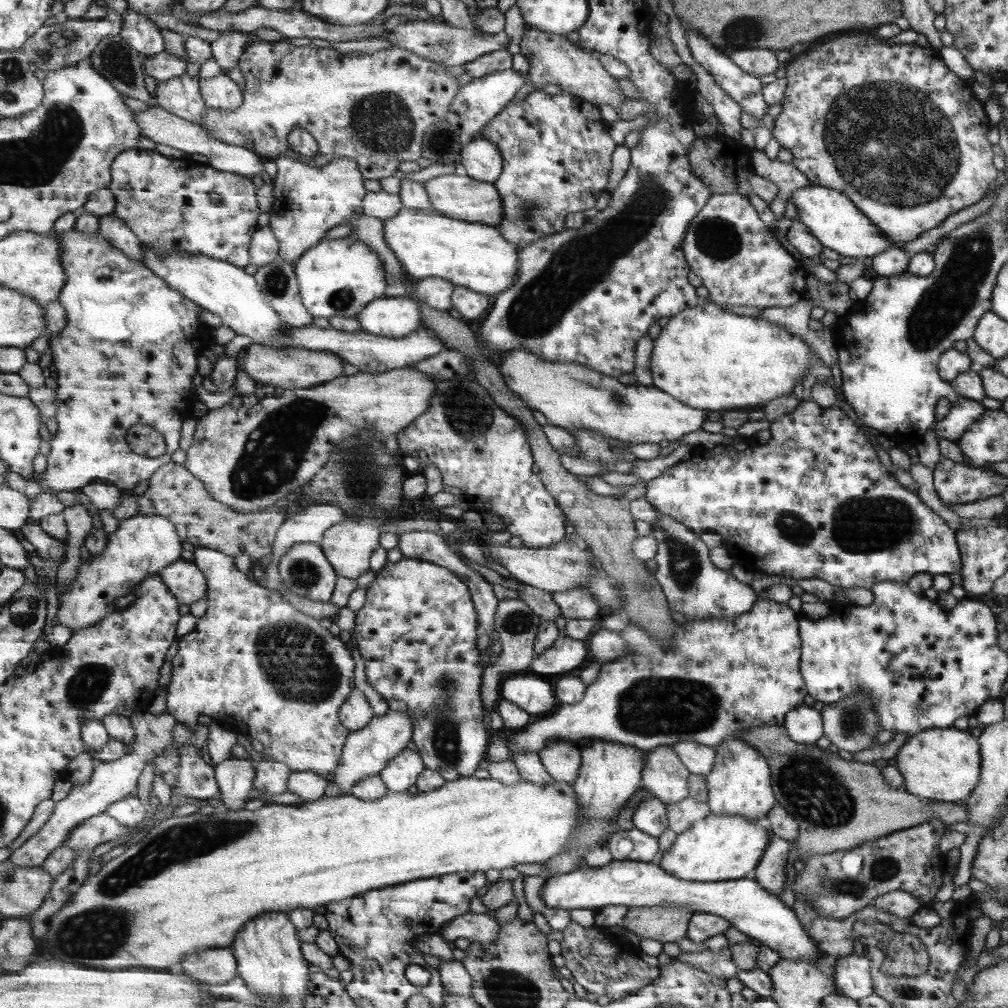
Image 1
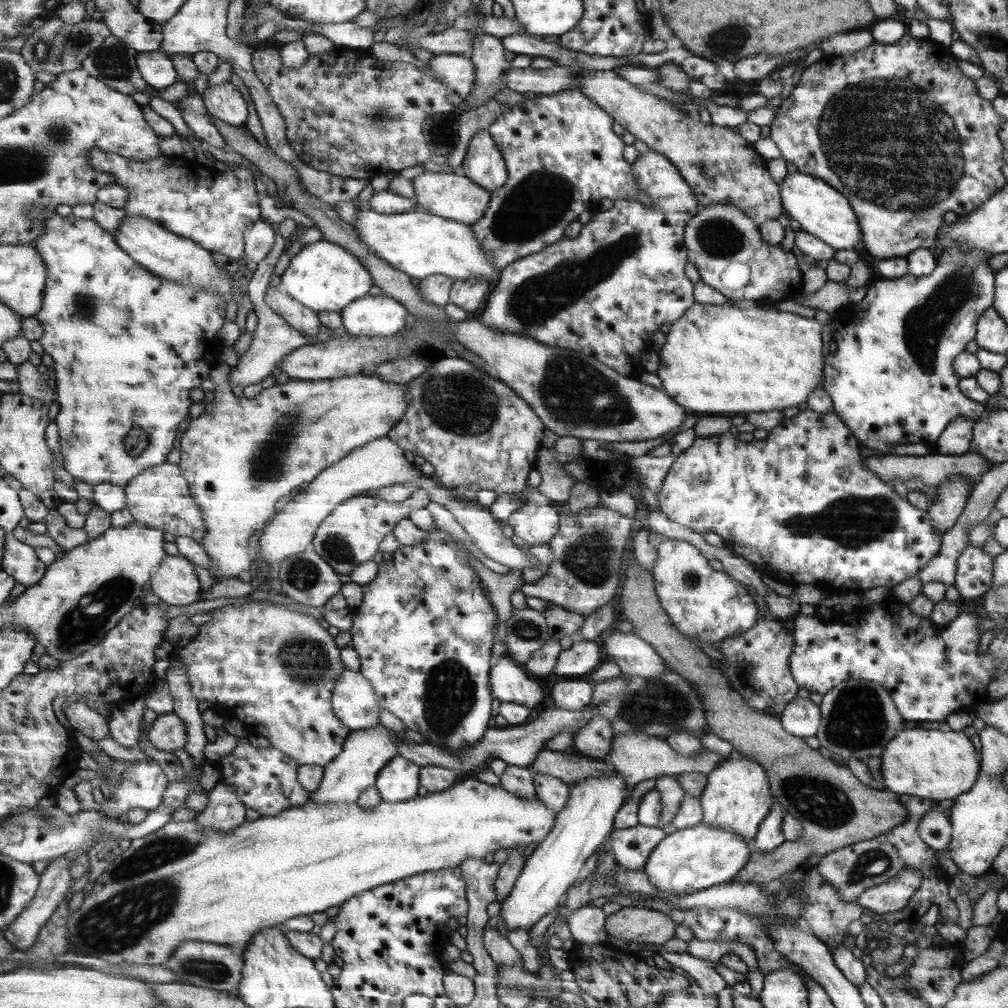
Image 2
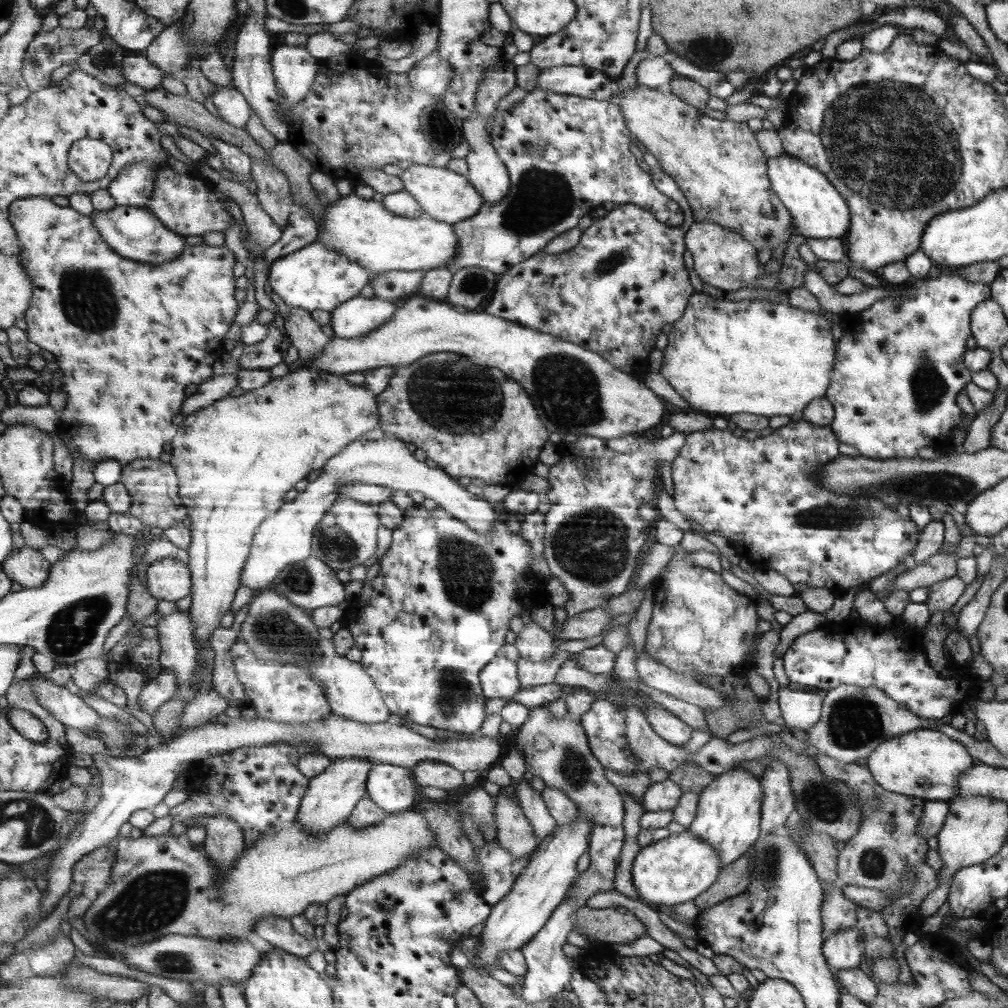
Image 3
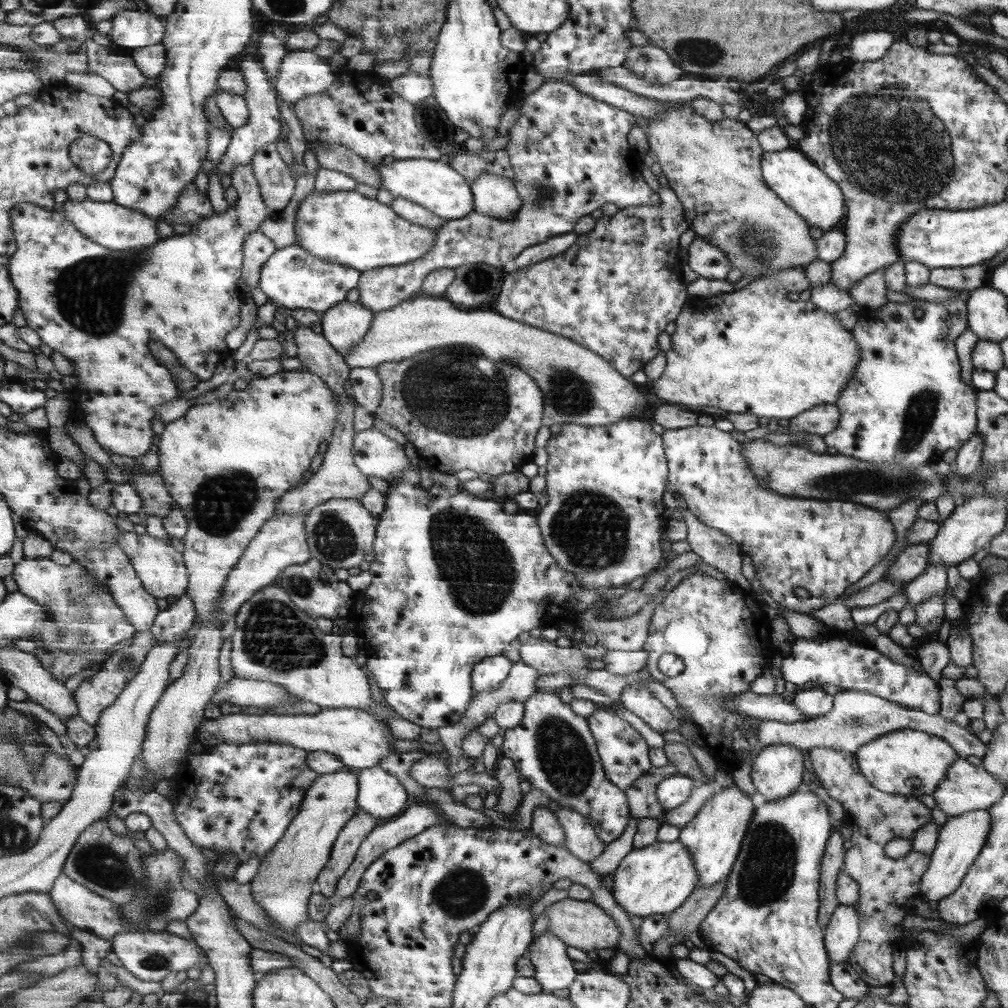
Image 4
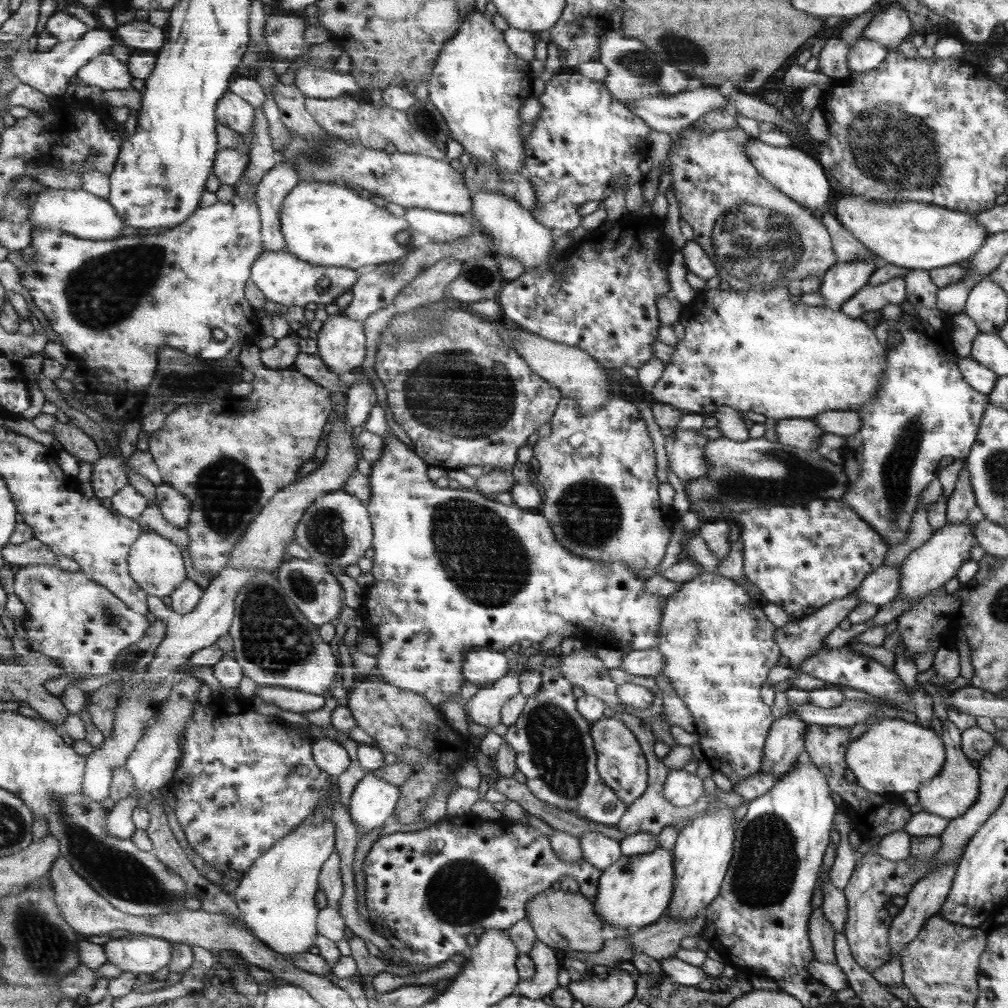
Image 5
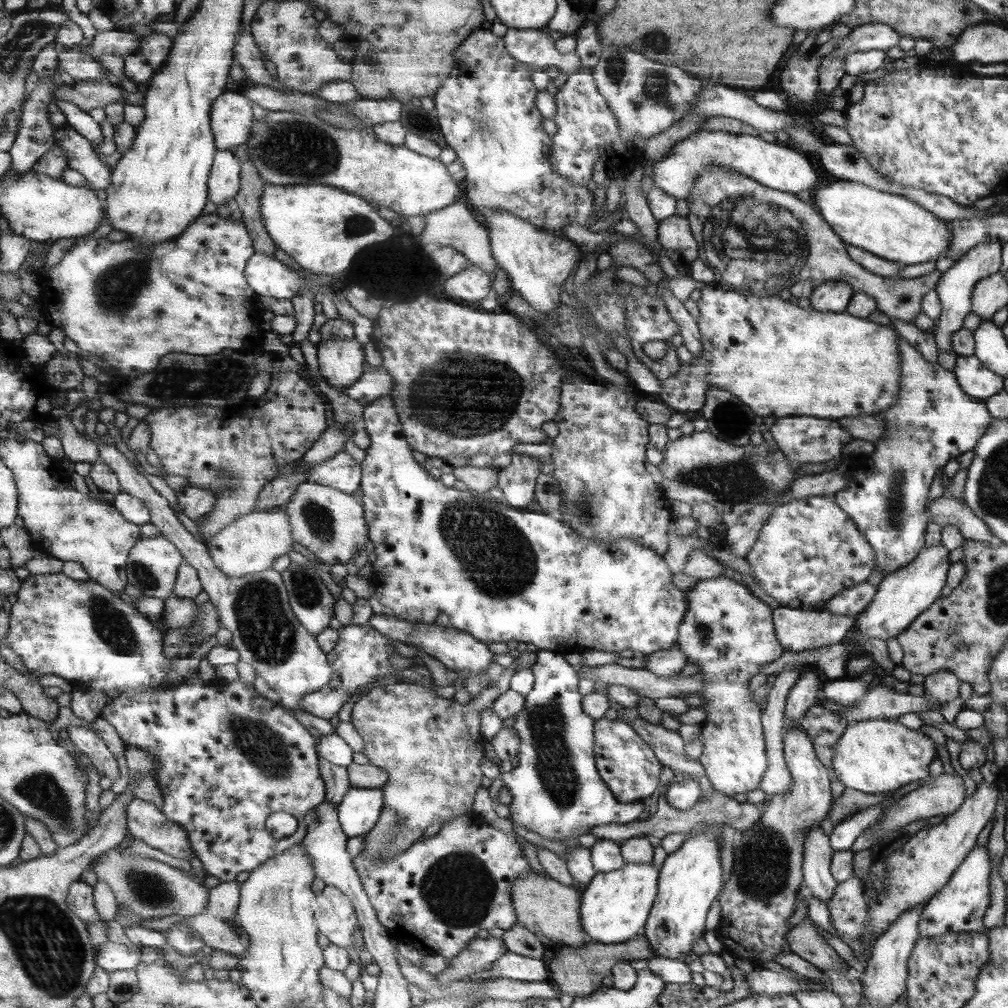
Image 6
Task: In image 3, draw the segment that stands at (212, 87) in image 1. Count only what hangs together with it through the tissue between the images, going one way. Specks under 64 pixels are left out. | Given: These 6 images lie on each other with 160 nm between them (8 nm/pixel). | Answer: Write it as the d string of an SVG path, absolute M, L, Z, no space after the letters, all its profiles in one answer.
M218 87L213 95L217 112L228 124L246 129L251 118L251 106L246 97L235 87Z

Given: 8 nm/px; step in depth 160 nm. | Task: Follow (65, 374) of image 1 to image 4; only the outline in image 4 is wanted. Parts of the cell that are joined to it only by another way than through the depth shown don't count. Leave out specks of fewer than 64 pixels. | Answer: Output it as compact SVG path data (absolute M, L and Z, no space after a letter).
M238 166L231 178L231 186L239 194L233 206L191 226L188 234L159 239L158 244L146 249L111 250L97 244L71 224L57 208L47 209L22 202L12 212L19 248L9 258L9 264L13 284L19 291L20 310L28 326L37 330L44 343L74 366L73 373L78 380L71 397L74 414L93 430L108 454L113 452L136 459L147 454L154 446L151 420L157 416L157 407L172 401L179 391L171 371L159 366L151 356L151 340L159 340L173 348L180 361L203 382L211 380L219 362L231 354L226 340L241 325L246 298L237 286L243 274L245 241L270 217L253 166Z

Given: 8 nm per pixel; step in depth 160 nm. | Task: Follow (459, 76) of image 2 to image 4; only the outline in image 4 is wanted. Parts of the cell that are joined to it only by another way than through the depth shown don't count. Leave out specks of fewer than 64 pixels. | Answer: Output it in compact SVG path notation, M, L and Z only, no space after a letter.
M417 72L405 73L393 79L391 87L395 93L399 93L401 97L415 105L423 102L435 92L431 72L427 72L425 75L417 74Z

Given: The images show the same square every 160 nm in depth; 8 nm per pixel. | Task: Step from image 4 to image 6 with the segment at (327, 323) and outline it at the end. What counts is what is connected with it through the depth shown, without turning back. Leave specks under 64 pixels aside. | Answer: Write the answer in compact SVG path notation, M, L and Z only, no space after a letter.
M321 339L317 356L320 374L329 386L340 391L358 382L367 366L363 346L356 339Z

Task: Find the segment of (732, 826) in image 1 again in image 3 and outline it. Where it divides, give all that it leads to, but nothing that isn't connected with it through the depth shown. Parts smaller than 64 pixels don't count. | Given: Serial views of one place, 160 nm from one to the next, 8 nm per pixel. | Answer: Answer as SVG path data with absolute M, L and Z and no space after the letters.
M684 829L679 834L667 837L644 846L633 857L630 870L631 882L640 900L652 908L675 906L693 900L703 894L713 884L721 868L718 856L709 844Z

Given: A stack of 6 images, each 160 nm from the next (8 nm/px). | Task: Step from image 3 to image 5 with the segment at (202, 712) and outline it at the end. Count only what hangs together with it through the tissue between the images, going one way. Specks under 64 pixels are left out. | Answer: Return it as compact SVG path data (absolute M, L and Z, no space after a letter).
M260 686L255 690L255 695L283 710L301 714L321 710L325 706L325 699L322 696L308 697L306 692L281 686Z

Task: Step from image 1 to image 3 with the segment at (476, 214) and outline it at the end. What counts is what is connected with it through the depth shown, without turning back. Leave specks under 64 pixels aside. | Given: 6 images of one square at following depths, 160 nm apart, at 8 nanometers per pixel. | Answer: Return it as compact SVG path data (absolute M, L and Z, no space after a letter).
M414 164L404 170L400 177L405 184L405 191L417 199L423 205L427 215L435 218L435 220L456 225L458 222L475 216L486 203L468 177L457 174L457 172L446 167Z

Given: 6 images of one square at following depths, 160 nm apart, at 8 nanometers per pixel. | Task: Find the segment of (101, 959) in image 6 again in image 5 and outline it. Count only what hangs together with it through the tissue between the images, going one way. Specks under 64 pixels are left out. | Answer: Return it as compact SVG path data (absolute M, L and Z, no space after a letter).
M130 933L110 939L103 944L103 949L107 962L122 971L152 975L163 966L168 966L174 949L172 944L164 938Z

